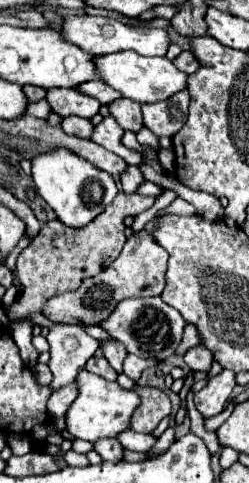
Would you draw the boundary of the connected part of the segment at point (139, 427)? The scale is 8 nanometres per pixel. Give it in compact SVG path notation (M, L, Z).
M134 387L140 391L140 407L136 409L136 415L132 415L132 431L138 433L152 433L156 425L170 415L170 399L164 391L154 389L154 387Z

